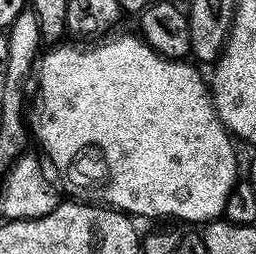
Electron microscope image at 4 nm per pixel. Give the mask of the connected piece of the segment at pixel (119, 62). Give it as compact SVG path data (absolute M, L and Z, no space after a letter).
M130 33L114 36L87 44L90 45L87 49L82 43L58 43L41 54L36 65L38 98L32 101L33 140L35 137L39 147L46 152L45 160L55 174L60 172L60 165L66 165L76 149L80 149L80 145L100 143L108 155L112 171L112 183L108 189L111 209L135 218L179 217L182 221L199 223L221 218L240 173L238 157L234 154L235 142L214 109L207 78L205 81L198 74L197 64L186 59L162 57L141 36L133 37Z

